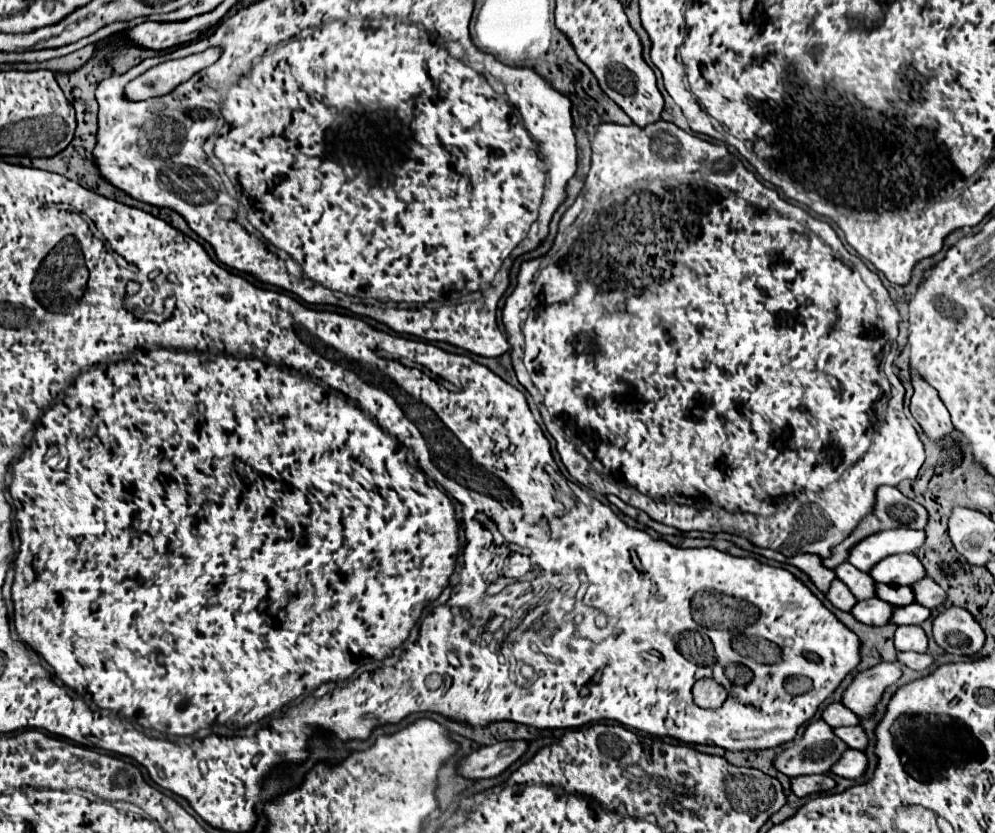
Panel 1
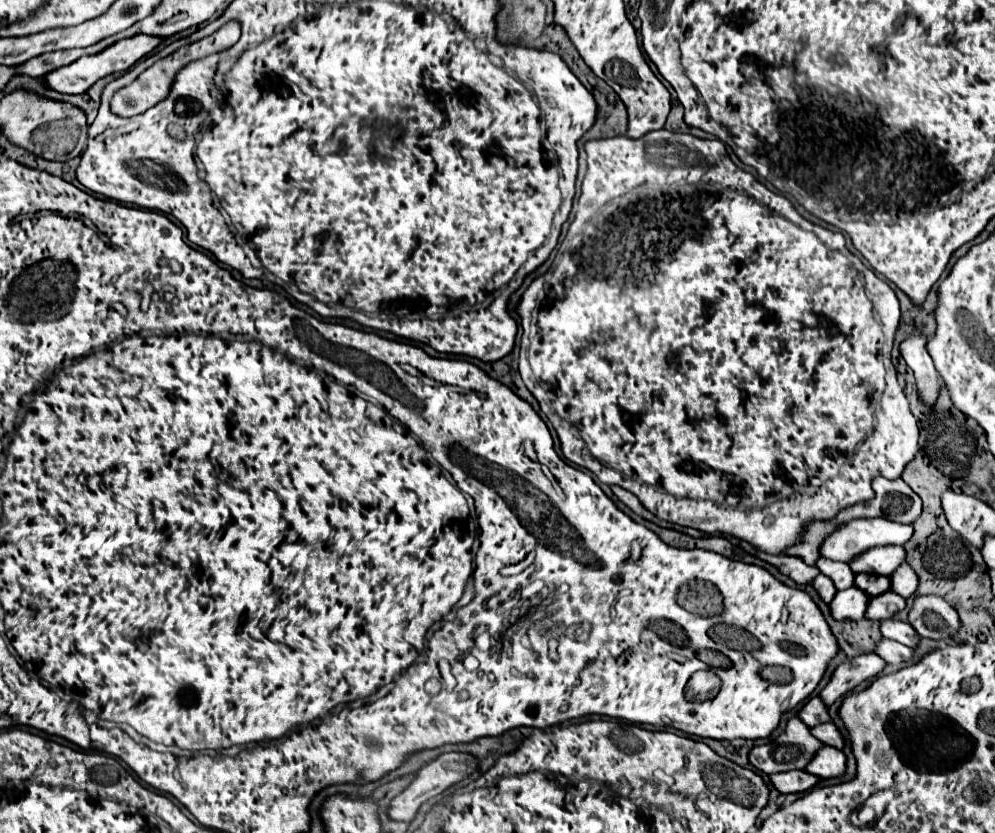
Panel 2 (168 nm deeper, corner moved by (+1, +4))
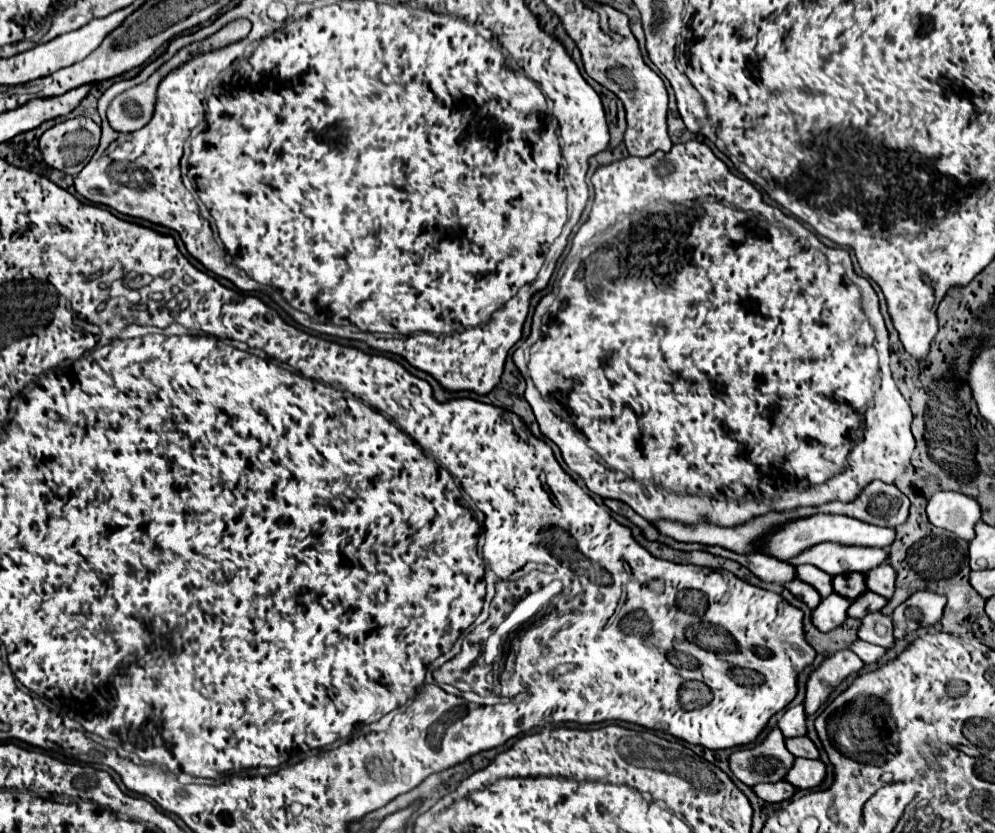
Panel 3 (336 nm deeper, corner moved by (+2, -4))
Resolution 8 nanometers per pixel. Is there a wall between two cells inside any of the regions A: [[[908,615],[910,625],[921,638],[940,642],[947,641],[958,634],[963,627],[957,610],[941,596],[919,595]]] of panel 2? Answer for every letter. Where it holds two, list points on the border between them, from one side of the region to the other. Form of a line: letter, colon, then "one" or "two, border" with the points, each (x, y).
A: one

